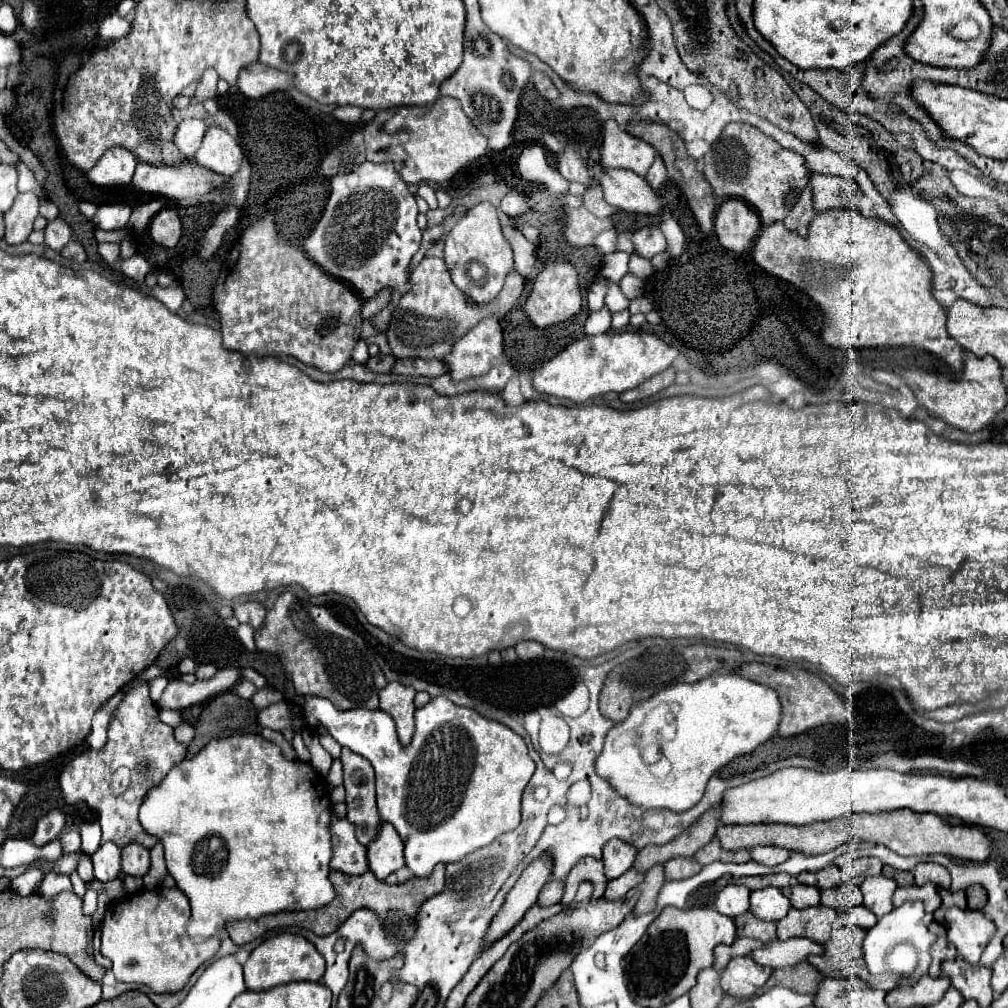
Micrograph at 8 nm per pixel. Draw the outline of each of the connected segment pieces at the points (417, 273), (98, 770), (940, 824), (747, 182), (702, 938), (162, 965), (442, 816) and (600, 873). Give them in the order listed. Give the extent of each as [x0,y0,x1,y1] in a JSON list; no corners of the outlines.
[[388,259,524,359],[60,681,186,849],[716,809,992,861],[702,123,816,237],[628,907,736,1007],[102,887,222,993],[304,697,534,877],[562,857,608,905]]

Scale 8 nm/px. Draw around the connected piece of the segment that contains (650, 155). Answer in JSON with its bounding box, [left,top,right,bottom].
[608,121,656,177]

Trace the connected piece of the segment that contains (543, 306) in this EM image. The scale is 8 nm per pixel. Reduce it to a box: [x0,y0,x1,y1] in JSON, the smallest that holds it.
[524,261,580,327]

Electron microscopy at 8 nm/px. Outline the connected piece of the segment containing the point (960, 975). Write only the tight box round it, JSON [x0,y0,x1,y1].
[942,955,994,1007]

